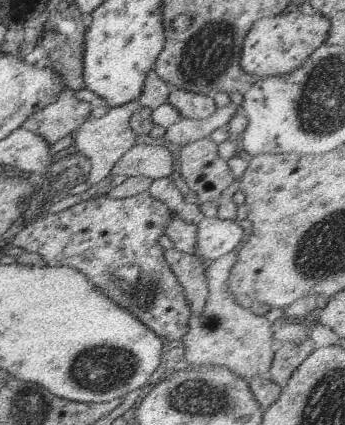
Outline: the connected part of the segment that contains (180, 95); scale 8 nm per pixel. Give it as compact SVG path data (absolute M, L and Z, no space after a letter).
M172 88L167 103L175 106L182 117L188 119L206 119L217 112L213 97L197 94L179 88Z

